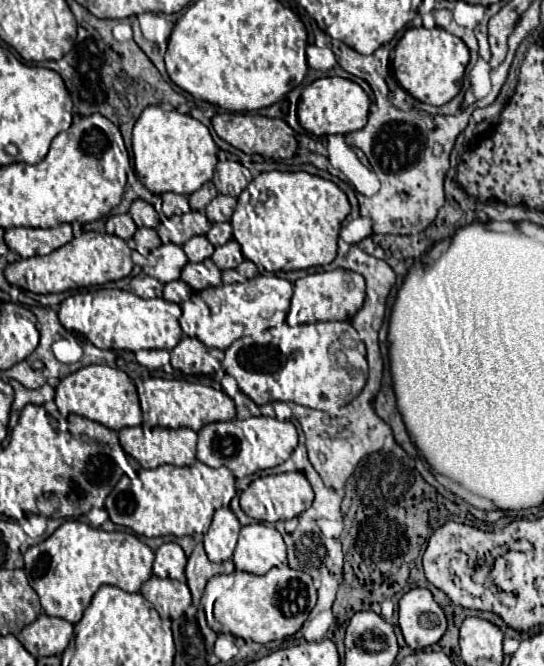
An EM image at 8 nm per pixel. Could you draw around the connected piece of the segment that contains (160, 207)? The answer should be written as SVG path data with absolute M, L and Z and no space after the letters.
M166 192L158 195L153 207L158 214L164 214L167 217L182 215L191 210L188 202L188 196L172 192Z

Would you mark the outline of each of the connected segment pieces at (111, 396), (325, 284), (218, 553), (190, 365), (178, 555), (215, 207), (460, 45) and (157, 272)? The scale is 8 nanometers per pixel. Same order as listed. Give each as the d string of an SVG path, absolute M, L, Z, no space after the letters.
M88 365L88 367L82 367L76 373L64 377L60 381L60 385L64 387L70 413L76 413L76 415L86 417L96 423L102 423L114 431L142 423L142 411L140 411L135 384L120 369L114 369L108 365Z
M334 269L322 273L310 273L294 283L292 305L288 311L288 325L316 323L316 321L348 321L364 303L364 277L352 271Z
M226 507L216 509L212 525L204 535L204 549L210 561L220 563L232 557L238 541L238 531L240 531L240 523L230 509Z
M184 335L180 343L170 351L172 367L186 375L208 375L221 368L224 351L208 349L198 339Z
M164 543L156 551L154 575L186 581L184 567L186 567L186 555L184 555L184 551L182 551L182 547L178 543Z
M218 195L218 197L214 197L208 203L206 217L208 217L208 221L212 225L214 223L230 223L234 207L236 207L236 199L234 197L230 197L230 195Z
M410 27L396 43L392 71L398 85L404 91L408 91L408 95L412 95L416 101L430 105L444 105L458 95L468 61L470 61L470 51L464 45L464 41L458 39L456 35L444 31L442 27L434 29Z
M174 243L160 245L146 259L148 259L148 263L142 267L144 273L162 281L162 283L180 279L180 271L188 263L188 257L182 251L182 247L178 247Z

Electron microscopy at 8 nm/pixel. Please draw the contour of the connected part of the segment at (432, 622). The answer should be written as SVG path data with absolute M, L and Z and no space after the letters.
M416 587L400 599L400 629L412 649L438 643L446 631L446 615L428 589Z

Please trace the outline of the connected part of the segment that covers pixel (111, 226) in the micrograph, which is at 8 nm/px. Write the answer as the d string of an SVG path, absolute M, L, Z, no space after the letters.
M126 213L126 215L112 215L108 217L106 221L106 231L110 235L116 235L120 239L130 239L136 231L136 225L132 221L132 217Z

